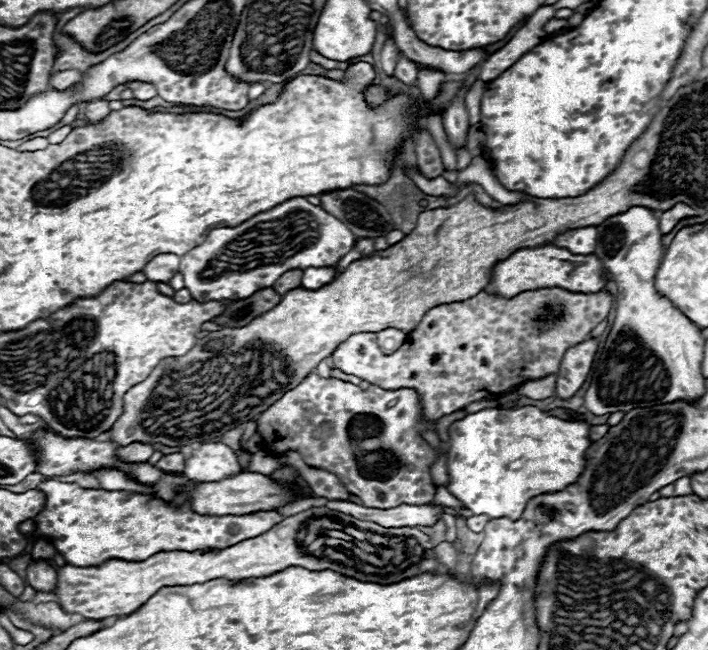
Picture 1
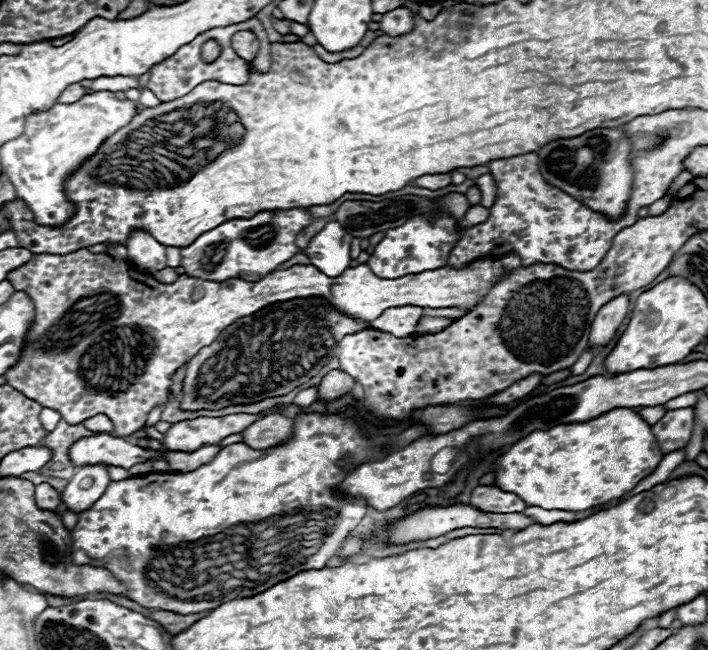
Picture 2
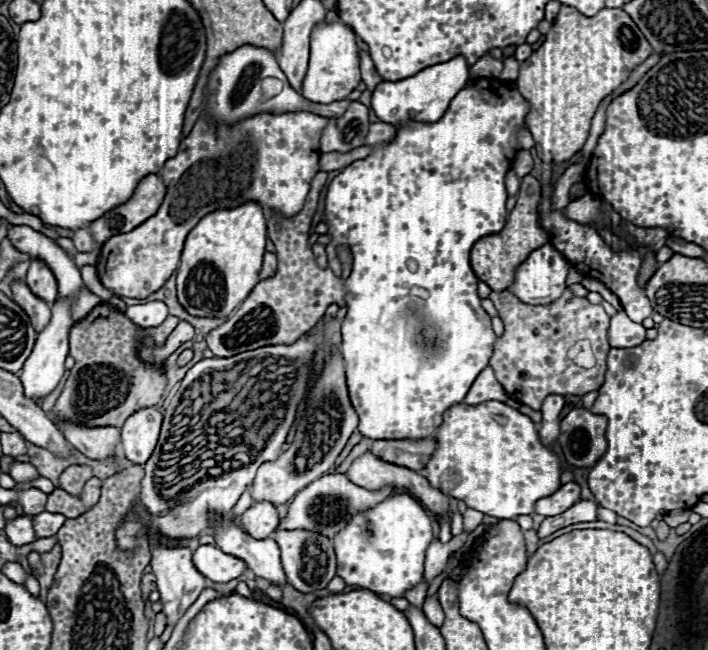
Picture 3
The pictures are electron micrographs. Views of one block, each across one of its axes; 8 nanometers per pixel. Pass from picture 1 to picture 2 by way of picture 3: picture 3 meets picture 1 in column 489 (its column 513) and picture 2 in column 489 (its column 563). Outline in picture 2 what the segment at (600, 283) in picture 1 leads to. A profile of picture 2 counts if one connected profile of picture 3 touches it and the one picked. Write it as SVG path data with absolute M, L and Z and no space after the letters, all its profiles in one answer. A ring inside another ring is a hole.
M88 250L68 256L34 254L30 262L6 274L6 280L16 290L32 298L36 314L20 360L2 376L24 396L56 410L68 424L80 424L96 414L106 414L114 424L116 436L126 438L144 428L152 408L172 400L172 374L186 360L212 344L226 326L268 304L324 296L338 310L366 322L376 320L386 308L408 304L474 310L510 274L498 258L482 256L460 270L442 266L396 280L376 276L368 264L346 268L336 278L322 274L310 264L274 270L258 282L240 278L208 282L180 274L176 282L162 284L128 260L114 260L106 254L92 254Z

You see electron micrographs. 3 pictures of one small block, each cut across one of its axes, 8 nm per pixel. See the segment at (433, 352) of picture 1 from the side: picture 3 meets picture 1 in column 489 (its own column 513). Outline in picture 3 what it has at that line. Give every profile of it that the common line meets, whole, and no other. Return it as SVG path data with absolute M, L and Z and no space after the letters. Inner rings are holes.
M566 288L566 292L554 302L546 306L530 306L520 302L512 292L490 292L488 296L498 316L504 322L504 334L494 342L494 354L488 366L494 370L498 382L510 394L510 398L530 406L532 410L540 410L544 398L548 394L560 396L584 396L594 392L604 384L606 376L606 356L610 352L608 344L608 324L610 316L602 306L590 304L586 298L576 298ZM578 340L590 340L596 356L596 366L580 368L568 358L568 350Z

